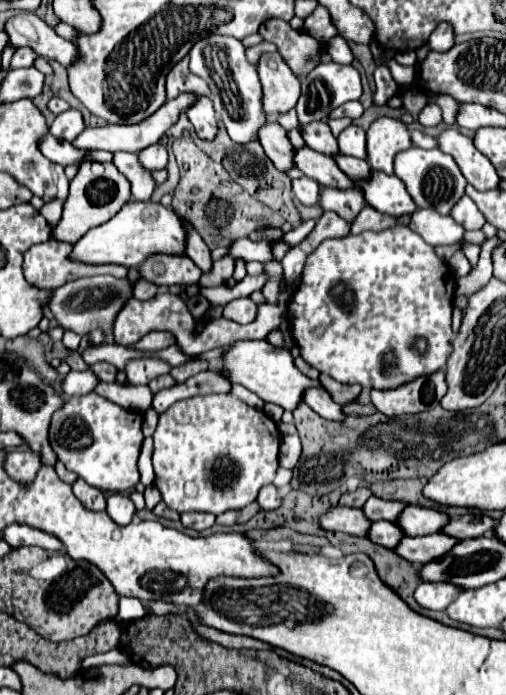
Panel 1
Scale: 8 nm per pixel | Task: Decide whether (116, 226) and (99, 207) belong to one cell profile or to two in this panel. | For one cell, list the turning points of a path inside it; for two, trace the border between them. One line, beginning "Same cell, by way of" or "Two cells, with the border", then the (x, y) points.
Two cells, with the border (74, 244), (93, 227), (98, 227), (109, 221), (111, 217), (114, 217), (124, 207), (124, 204), (132, 200)

